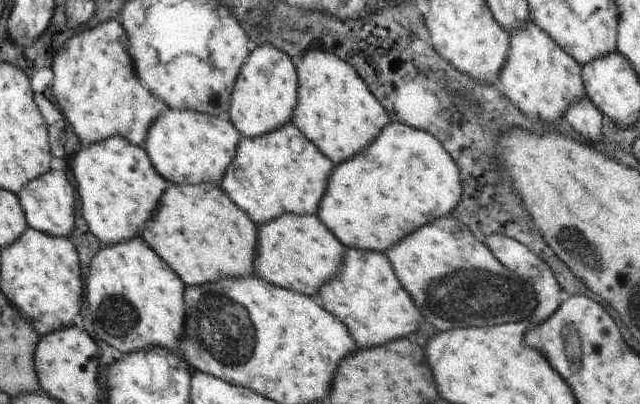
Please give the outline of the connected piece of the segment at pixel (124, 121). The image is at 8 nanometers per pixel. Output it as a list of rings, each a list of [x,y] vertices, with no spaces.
[[[108,19],[72,37],[54,59],[52,71],[56,77],[51,85],[52,93],[82,147],[114,136],[144,147],[150,123],[169,109],[136,75],[129,47],[128,34],[121,22]]]

